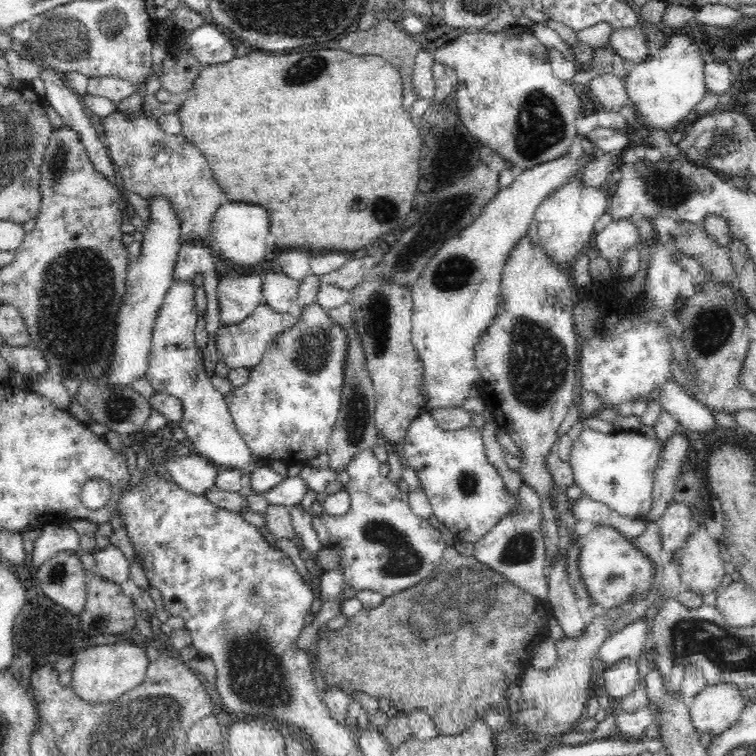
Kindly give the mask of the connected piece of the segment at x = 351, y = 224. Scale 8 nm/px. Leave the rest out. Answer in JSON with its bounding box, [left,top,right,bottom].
[177,48,422,252]

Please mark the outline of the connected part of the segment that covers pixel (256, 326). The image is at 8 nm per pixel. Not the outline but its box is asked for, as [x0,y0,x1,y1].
[215,305,296,368]

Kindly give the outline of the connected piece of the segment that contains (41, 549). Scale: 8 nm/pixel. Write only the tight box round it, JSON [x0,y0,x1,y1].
[32,524,80,566]

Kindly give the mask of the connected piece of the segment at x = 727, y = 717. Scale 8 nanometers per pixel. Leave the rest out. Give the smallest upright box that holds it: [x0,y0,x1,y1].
[688,683,744,737]

